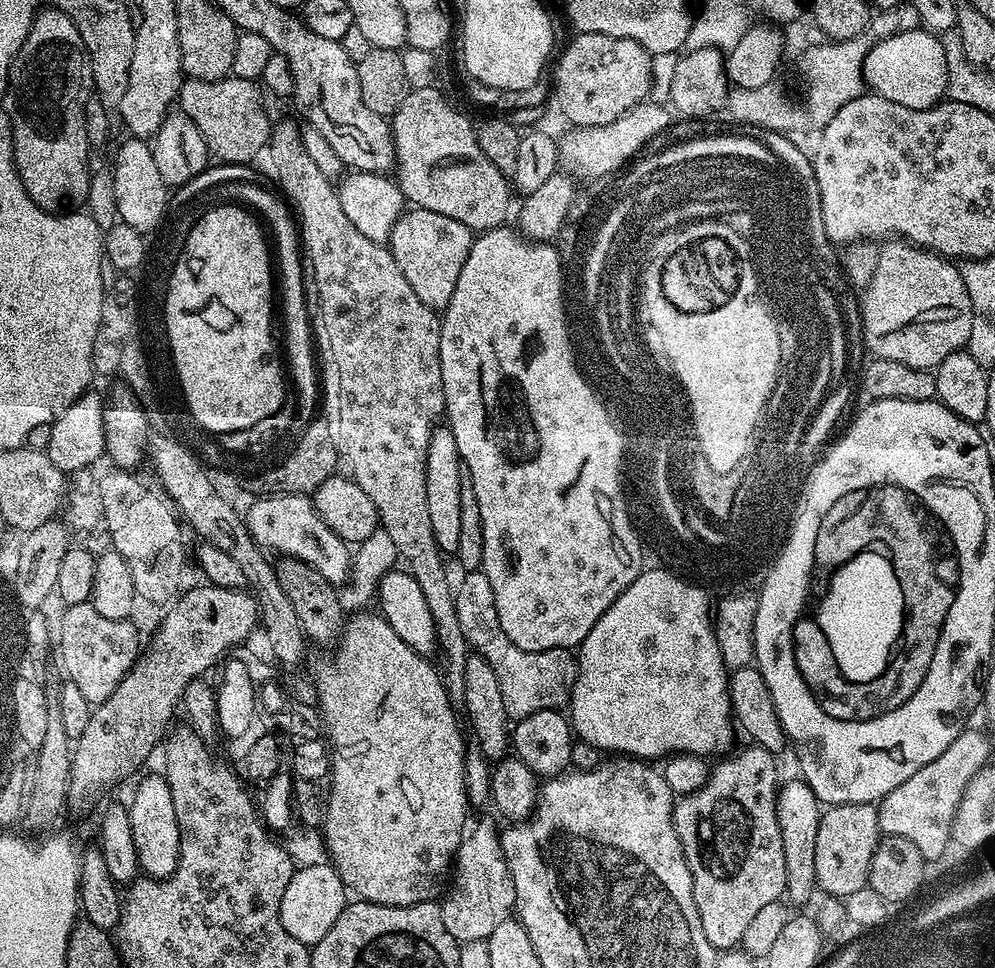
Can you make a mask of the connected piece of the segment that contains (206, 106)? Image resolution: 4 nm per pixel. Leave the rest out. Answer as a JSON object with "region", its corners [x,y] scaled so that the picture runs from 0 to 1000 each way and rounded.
{"region":[[[232,77],[224,83],[186,82],[181,89],[179,110],[199,130],[210,158],[229,169],[245,169],[266,156],[271,123],[265,113],[266,100],[254,84]]]}

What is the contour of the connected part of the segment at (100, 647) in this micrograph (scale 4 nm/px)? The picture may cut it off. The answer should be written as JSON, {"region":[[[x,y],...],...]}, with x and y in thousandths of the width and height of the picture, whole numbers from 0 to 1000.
{"region":[[[92,623],[70,626],[60,636],[60,686],[67,706],[78,709],[94,729],[111,721],[113,714],[132,694],[143,669],[141,657],[132,639],[103,638]]]}

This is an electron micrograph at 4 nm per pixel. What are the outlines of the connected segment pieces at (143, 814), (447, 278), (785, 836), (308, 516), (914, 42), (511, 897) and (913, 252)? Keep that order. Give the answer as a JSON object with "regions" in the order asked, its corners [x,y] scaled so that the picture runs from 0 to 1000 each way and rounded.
{"regions":[[[[164,801],[144,802],[140,803],[142,806],[137,810],[133,831],[128,832],[131,858],[135,861],[135,878],[139,878],[139,890],[144,904],[152,905],[155,909],[166,909],[168,905],[175,903],[181,885],[181,863],[179,845],[175,841],[175,824]]],[[[417,213],[407,217],[400,229],[396,229],[396,238],[388,249],[396,271],[400,271],[400,279],[416,304],[424,308],[429,318],[445,320],[449,318],[452,308],[456,308],[456,281],[452,281],[452,225],[448,221],[436,221],[436,217],[428,217]]],[[[799,805],[793,810],[785,809],[780,819],[782,855],[786,857],[786,878],[790,881],[790,926],[797,935],[810,933],[816,921],[821,920],[818,874],[822,874],[822,853],[826,838],[818,816],[814,816],[807,805]]],[[[267,511],[261,519],[249,522],[247,540],[255,560],[270,571],[282,570],[282,575],[308,581],[316,585],[316,589],[320,589],[324,597],[339,605],[345,604],[351,598],[355,571],[351,563],[344,556],[340,556],[340,552],[336,552],[336,548],[332,548],[328,539],[324,539],[309,511]]],[[[924,28],[882,42],[868,61],[868,86],[879,98],[903,105],[903,110],[911,110],[915,114],[938,112],[950,102],[953,93],[953,69],[946,38]]],[[[486,847],[475,857],[473,854],[463,868],[456,885],[456,898],[449,921],[442,934],[445,940],[444,952],[459,974],[489,972],[501,956],[514,947],[519,935],[517,913],[504,878],[502,856],[494,848]]],[[[896,246],[884,256],[882,276],[872,296],[867,299],[863,311],[863,324],[867,335],[867,354],[877,369],[894,370],[897,374],[911,374],[911,378],[941,381],[955,366],[966,363],[975,349],[979,323],[971,291],[967,291],[964,276],[954,265],[934,260],[924,252]]]]}

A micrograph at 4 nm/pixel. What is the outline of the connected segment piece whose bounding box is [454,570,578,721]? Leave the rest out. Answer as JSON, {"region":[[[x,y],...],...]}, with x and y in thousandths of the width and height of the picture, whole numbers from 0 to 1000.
{"region":[[[485,589],[466,591],[464,597],[466,600],[459,602],[456,607],[464,655],[471,670],[492,684],[492,689],[501,700],[501,710],[505,712],[505,725],[512,741],[521,745],[533,738],[541,738],[541,733],[566,732],[575,721],[580,679],[570,669],[530,674],[517,667],[517,663],[509,659],[509,651],[505,651],[501,643],[501,630],[496,626],[496,610],[492,610],[492,597],[488,597]]]}

